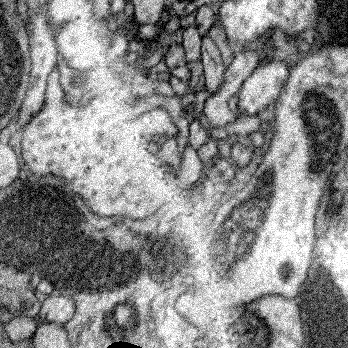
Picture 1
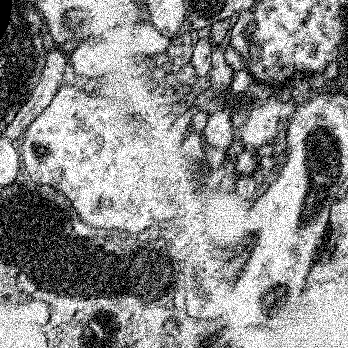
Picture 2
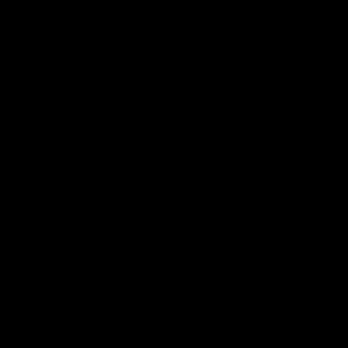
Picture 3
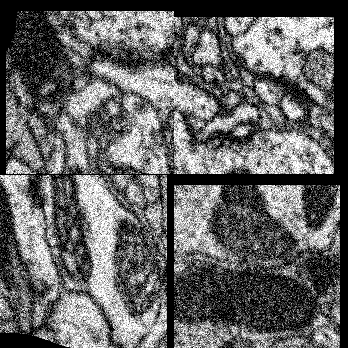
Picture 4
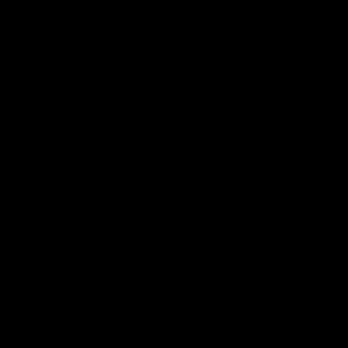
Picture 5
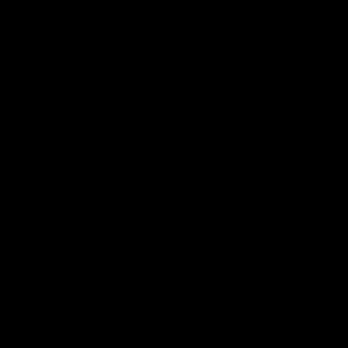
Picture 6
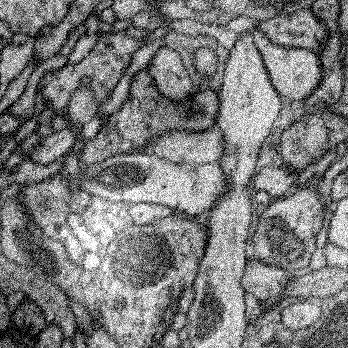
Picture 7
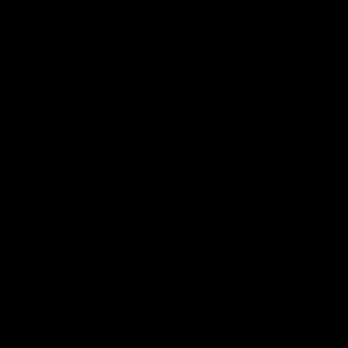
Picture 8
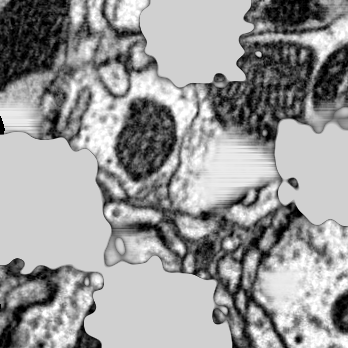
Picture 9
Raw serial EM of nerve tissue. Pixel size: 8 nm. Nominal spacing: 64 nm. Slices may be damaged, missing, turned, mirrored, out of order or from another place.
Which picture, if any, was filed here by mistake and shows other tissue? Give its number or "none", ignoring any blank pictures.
7

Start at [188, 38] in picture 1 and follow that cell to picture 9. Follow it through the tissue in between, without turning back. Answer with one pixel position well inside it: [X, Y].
[230, 271]

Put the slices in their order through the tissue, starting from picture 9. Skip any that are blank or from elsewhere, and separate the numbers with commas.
9, 4, 2, 1

